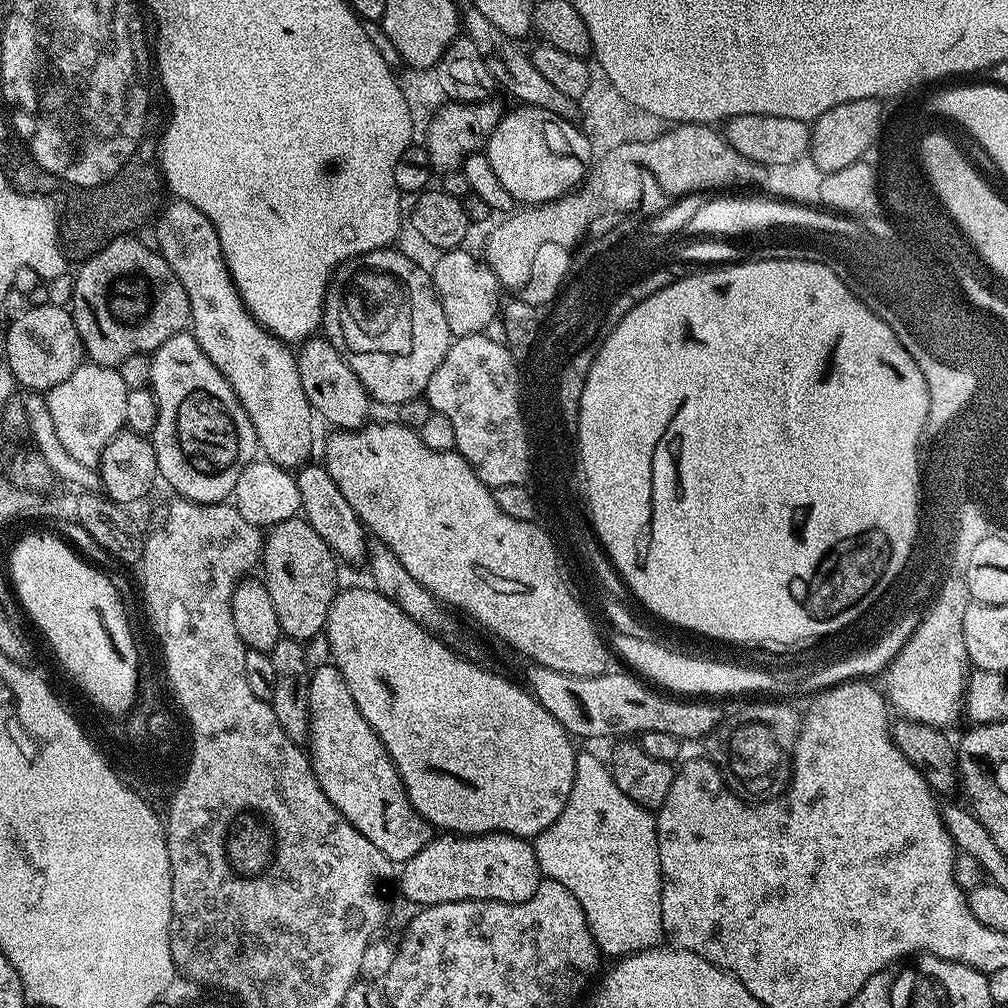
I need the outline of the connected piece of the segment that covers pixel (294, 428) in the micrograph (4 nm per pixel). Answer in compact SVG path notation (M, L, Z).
M168 175L160 176L160 196L152 204L155 224L160 229L156 246L159 255L173 270L179 284L186 290L190 302L190 334L198 342L202 354L214 362L214 366L230 382L242 410L250 418L256 431L259 451L280 468L295 470L309 461L312 452L312 420L314 413L302 390L302 378L298 378L298 366L291 347L272 336L256 321L240 298L240 292L233 285L232 276L225 264L224 252L218 242L216 228L196 206L185 199L175 199L170 190L172 179Z

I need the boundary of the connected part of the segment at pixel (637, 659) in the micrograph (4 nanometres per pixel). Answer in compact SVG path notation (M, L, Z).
M613 631L611 635L611 651L615 655L617 652L637 677L684 698L724 698L724 688L746 688L750 694L760 694L760 684L768 684L768 677L772 673L767 671L765 676L756 676L756 666L743 668L740 664L703 660L700 656L683 656L682 653L675 652L674 649L667 648L656 640L647 640L644 634L634 635Z

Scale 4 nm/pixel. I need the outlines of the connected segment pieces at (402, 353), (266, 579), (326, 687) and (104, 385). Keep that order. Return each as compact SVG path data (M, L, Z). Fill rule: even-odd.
M395 247L379 248L361 256L355 256L339 264L328 282L324 295L324 318L322 332L340 352L340 357L354 370L369 397L380 404L395 406L423 397L428 383L438 370L446 350L452 345L453 334L446 326L446 314L442 314L442 302L432 284L427 267L415 264L404 252L395 252Z
M303 518L287 520L267 529L262 553L262 579L274 602L278 626L287 639L309 642L325 631L328 611L338 591L338 557L325 540Z
M325 662L308 677L308 717L310 726L306 751L318 778L318 786L322 786L326 798L330 798L332 805L345 816L350 826L370 838L370 842L374 842L374 846L378 846L378 850L382 850L386 858L393 862L409 860L418 850L422 850L422 846L430 843L434 835L432 825L414 810L390 754L382 746L370 722L362 718L342 674L331 662Z
M91 362L80 363L66 382L58 382L58 386L48 389L46 397L54 432L75 461L99 465L106 446L124 428L127 393L120 371Z

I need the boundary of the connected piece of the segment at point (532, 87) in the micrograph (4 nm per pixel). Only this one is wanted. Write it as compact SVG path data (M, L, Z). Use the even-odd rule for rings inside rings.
M471 4L467 5L466 10L461 11L461 27L465 37L474 43L477 47L478 54L486 63L486 68L490 70L490 74L495 78L497 85L503 88L521 105L550 110L561 120L579 121L580 110L578 101L566 97L566 94L560 93L559 89L555 89L553 85L537 69L535 69L531 57L522 52L513 37L503 34L498 27L492 22L487 21L482 13Z

